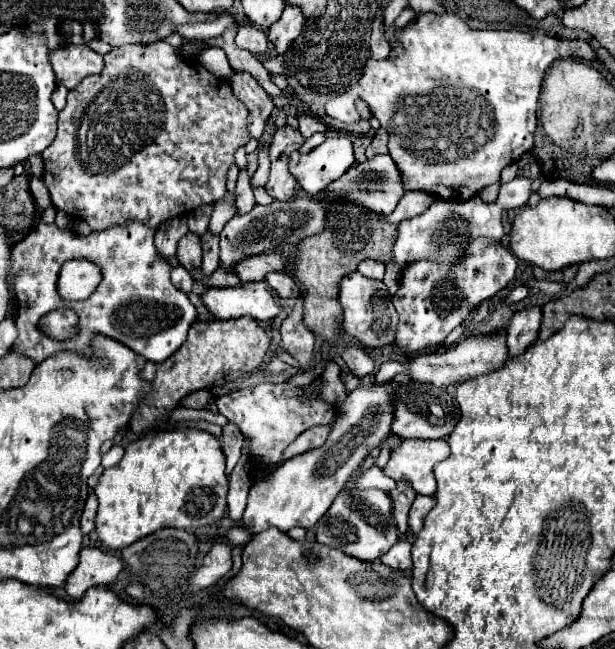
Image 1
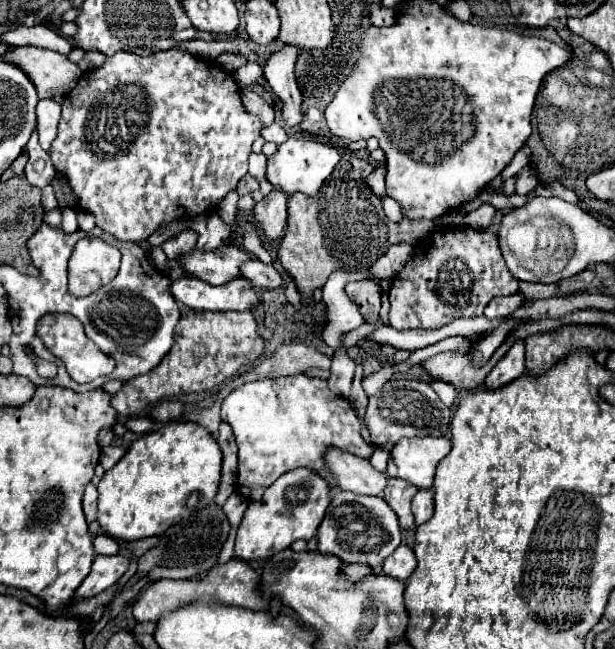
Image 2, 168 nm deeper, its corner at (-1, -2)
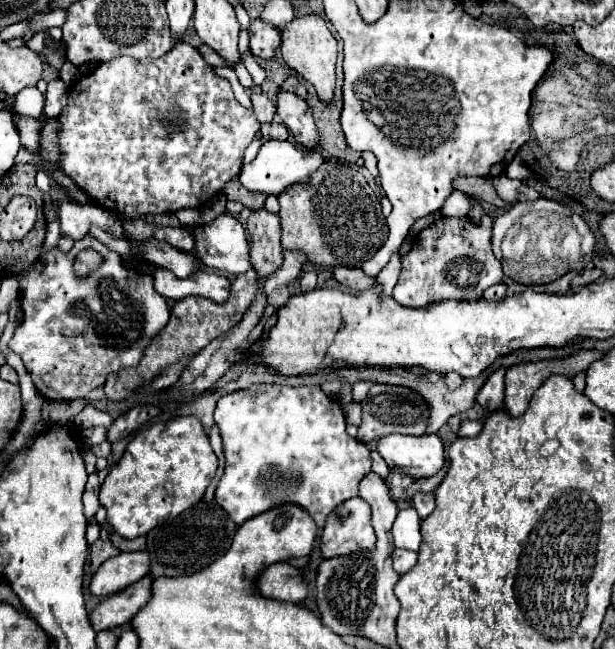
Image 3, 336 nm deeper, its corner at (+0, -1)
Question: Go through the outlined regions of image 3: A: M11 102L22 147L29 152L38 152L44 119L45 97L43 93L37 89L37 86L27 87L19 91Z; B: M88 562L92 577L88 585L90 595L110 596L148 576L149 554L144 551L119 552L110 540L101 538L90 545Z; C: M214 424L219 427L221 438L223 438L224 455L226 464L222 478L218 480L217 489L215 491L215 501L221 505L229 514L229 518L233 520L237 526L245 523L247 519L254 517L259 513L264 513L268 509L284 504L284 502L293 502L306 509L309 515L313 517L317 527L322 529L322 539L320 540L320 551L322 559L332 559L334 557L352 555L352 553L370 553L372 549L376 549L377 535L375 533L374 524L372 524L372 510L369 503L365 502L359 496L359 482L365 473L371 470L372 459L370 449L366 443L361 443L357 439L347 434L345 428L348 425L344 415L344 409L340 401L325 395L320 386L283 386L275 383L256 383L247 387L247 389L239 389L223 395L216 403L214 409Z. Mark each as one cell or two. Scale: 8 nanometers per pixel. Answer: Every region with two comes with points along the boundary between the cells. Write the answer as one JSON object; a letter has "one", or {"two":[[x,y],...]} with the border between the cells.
{"A":{"two":[[15,114],[21,117],[42,119]]},"B":{"two":[[120,552],[106,559],[92,572]]},"C":{"two":[[358,496],[347,498],[337,504],[324,518],[322,528]]}}

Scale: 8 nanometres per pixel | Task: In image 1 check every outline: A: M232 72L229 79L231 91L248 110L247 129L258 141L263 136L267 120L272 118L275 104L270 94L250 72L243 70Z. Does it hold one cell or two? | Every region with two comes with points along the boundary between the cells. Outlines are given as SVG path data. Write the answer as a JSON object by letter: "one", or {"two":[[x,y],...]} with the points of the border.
{"A":"one"}

